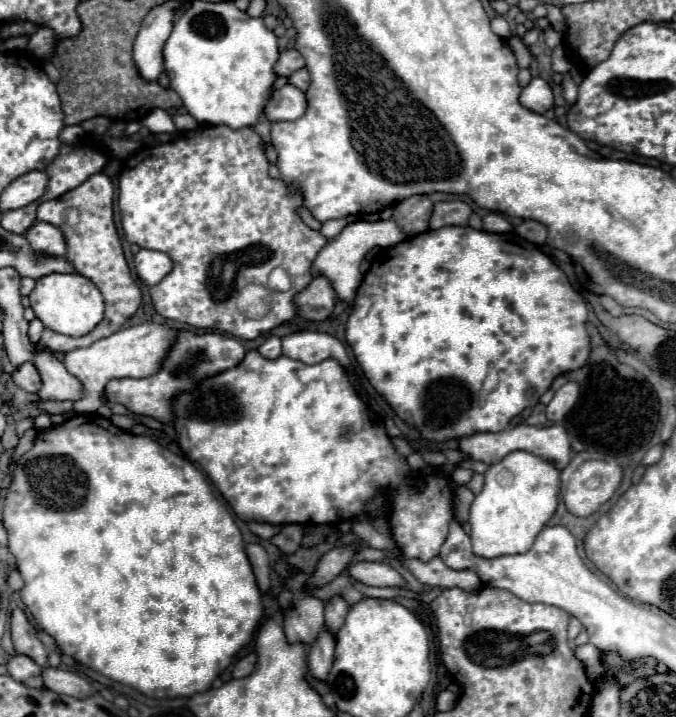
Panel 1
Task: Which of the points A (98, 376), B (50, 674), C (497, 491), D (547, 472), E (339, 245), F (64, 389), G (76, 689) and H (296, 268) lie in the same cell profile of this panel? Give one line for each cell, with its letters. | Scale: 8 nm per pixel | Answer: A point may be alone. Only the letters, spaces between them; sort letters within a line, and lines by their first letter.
A
B G
C D
E
F
H

